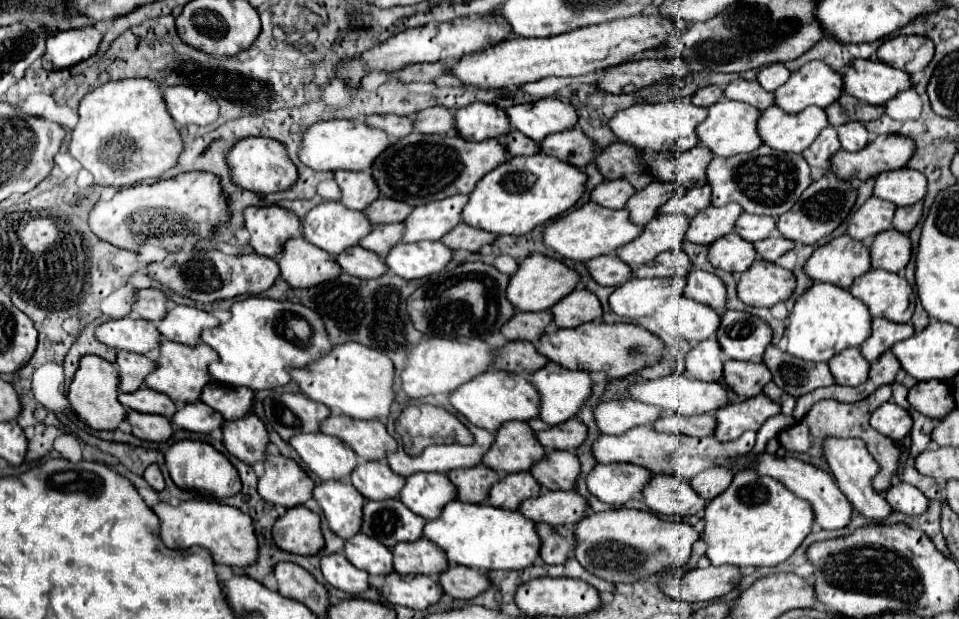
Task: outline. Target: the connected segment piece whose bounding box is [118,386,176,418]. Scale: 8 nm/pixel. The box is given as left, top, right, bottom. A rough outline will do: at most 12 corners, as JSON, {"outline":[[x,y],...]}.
{"outline":[[142,386],[120,394],[124,408],[170,418],[176,404],[162,392]]}

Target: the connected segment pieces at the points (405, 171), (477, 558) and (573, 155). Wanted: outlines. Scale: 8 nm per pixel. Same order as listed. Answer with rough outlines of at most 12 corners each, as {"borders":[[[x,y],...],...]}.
{"borders":[[[412,132],[372,164],[380,194],[470,194],[506,160],[500,140]],[[448,502],[422,536],[450,564],[520,570],[540,550],[534,522]],[[580,128],[548,134],[538,146],[576,168],[592,162],[594,144]]]}

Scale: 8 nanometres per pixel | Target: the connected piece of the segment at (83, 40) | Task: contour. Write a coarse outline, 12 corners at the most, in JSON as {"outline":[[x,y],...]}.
{"outline":[[88,26],[46,40],[44,70],[70,68],[96,54],[102,34]]}

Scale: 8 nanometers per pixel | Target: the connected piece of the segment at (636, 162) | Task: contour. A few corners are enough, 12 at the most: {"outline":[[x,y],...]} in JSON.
{"outline":[[612,142],[594,158],[606,180],[642,174],[636,148]]}

